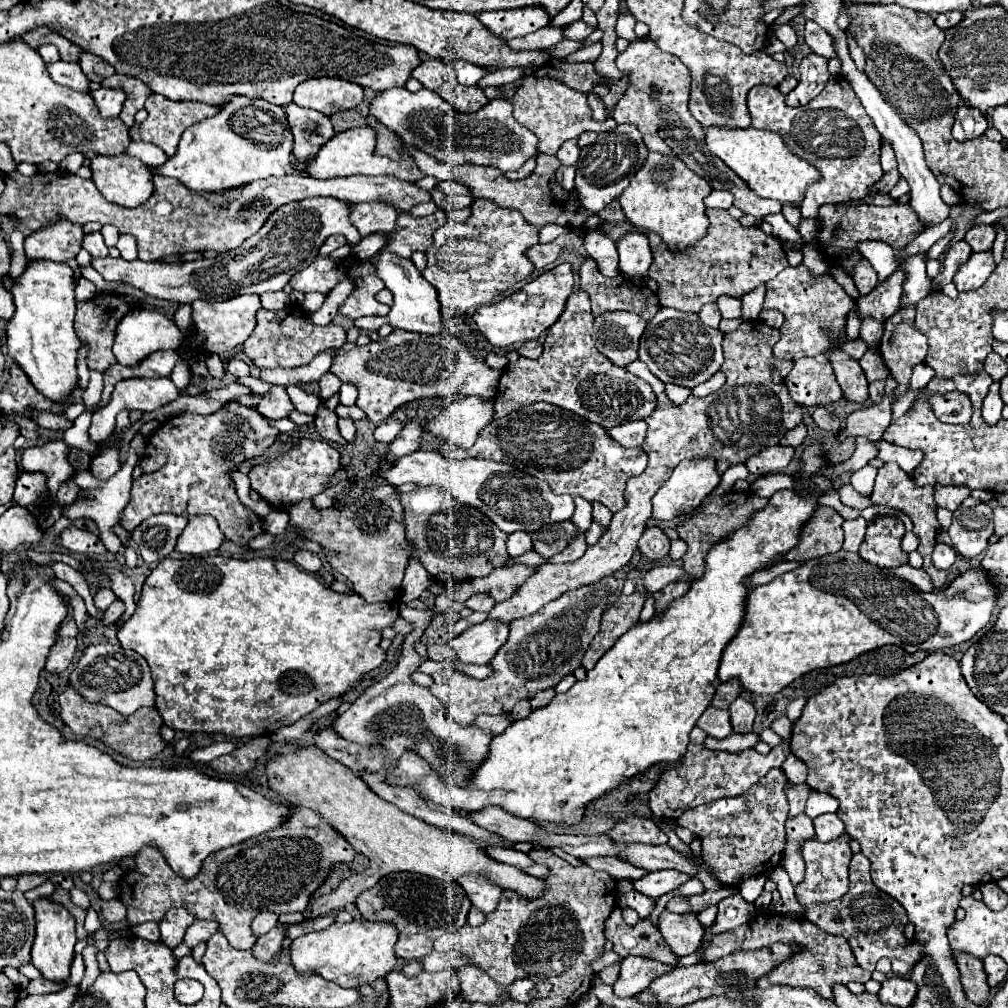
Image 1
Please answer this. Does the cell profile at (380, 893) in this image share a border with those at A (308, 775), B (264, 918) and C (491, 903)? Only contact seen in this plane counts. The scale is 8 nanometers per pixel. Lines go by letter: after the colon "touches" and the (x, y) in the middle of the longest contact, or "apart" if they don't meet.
A: touches (404, 871)
B: apart
C: touches (465, 892)

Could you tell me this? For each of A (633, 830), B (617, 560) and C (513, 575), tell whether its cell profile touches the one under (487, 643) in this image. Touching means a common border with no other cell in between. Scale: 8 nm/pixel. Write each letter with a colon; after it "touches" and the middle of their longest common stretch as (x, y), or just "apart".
A: apart
B: touches (498, 621)
C: apart

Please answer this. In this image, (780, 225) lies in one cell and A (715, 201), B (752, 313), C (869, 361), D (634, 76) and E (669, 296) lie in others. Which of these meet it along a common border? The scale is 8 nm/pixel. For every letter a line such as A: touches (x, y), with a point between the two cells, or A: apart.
A: apart
B: apart
C: apart
D: touches (771, 213)
E: touches (777, 237)

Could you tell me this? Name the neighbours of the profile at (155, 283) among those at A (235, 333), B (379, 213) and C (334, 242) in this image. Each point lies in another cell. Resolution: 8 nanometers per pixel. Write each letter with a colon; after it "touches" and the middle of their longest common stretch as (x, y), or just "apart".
A: touches (224, 299)
B: touches (352, 223)
C: touches (328, 238)

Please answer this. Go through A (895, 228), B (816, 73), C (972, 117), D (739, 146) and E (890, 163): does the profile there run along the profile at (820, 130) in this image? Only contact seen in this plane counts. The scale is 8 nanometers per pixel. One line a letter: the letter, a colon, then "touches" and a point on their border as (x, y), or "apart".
A: touches (826, 203)
B: touches (810, 100)
C: apart
D: touches (794, 155)
E: touches (879, 158)

